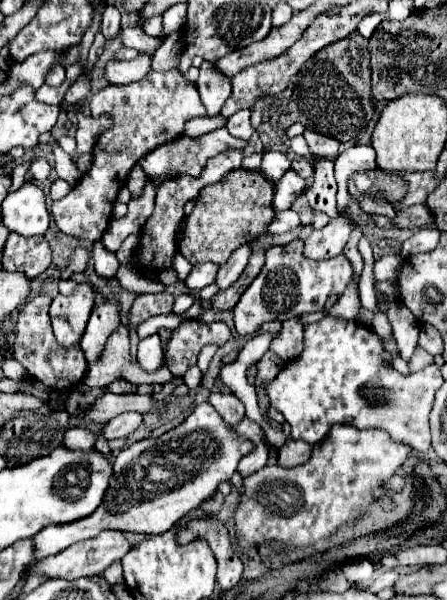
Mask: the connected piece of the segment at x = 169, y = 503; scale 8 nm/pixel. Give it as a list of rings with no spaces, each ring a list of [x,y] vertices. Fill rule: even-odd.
[[[199,403],[193,409],[193,413],[179,427],[175,427],[169,433],[165,433],[163,437],[159,437],[157,445],[153,449],[153,455],[157,455],[155,463],[159,463],[167,469],[181,467],[185,471],[177,485],[169,485],[163,481],[151,483],[145,477],[145,469],[143,469],[143,475],[137,477],[137,473],[139,473],[137,457],[141,457],[145,453],[145,449],[139,443],[125,447],[115,457],[113,483],[111,483],[109,491],[105,493],[101,507],[97,507],[97,511],[93,515],[89,515],[85,519],[77,519],[77,523],[49,525],[43,531],[39,531],[33,537],[35,561],[45,555],[55,555],[57,551],[63,551],[65,547],[69,547],[77,541],[91,539],[97,533],[101,533],[103,529],[137,531],[137,533],[147,533],[147,535],[167,531],[163,527],[173,527],[173,523],[177,523],[177,519],[181,519],[181,515],[189,513],[191,509],[201,505],[203,499],[211,497],[217,491],[219,481],[229,479],[225,473],[221,473],[221,471],[225,471],[225,467],[229,467],[231,475],[233,475],[233,471],[237,469],[237,463],[239,463],[241,455],[245,455],[245,451],[249,451],[249,443],[245,443],[245,439],[237,439],[237,435],[233,435],[231,427],[225,425],[225,421],[219,417],[219,413],[209,403]]]

